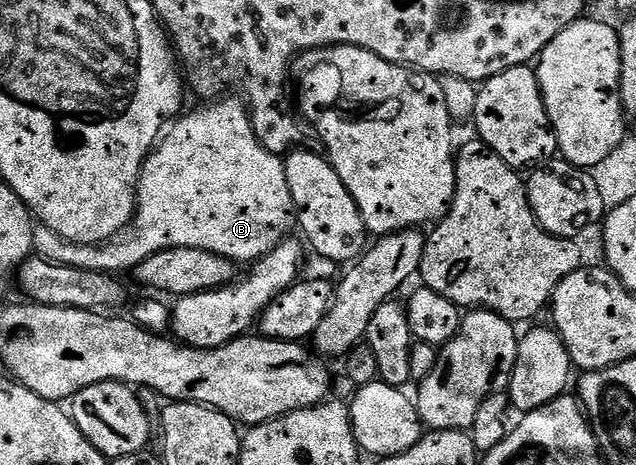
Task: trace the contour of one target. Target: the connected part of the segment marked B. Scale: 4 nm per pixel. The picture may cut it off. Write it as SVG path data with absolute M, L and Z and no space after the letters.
M223 97L218 101L208 102L206 105L199 105L196 111L188 110L186 113L180 114L164 130L160 140L151 148L151 154L143 163L142 169L139 171L139 187L135 190L135 216L131 219L131 226L126 231L120 231L114 239L108 239L106 243L94 243L93 245L85 245L84 243L70 243L68 239L62 239L57 233L53 233L53 229L39 225L36 226L33 233L33 251L34 254L40 255L45 261L53 261L57 265L69 265L73 269L81 269L89 273L105 273L106 275L118 276L119 271L134 272L137 265L141 265L141 261L145 261L150 255L156 255L162 251L168 251L174 247L188 247L189 249L205 249L209 253L217 253L221 257L234 261L236 264L246 265L254 264L256 261L268 255L275 247L279 246L284 239L292 234L293 228L297 223L297 212L293 205L293 197L289 193L289 181L285 181L285 165L283 159L278 155L269 153L269 149L265 149L265 145L261 145L261 141L257 141L257 133L251 124L251 113L246 106L238 98Z

